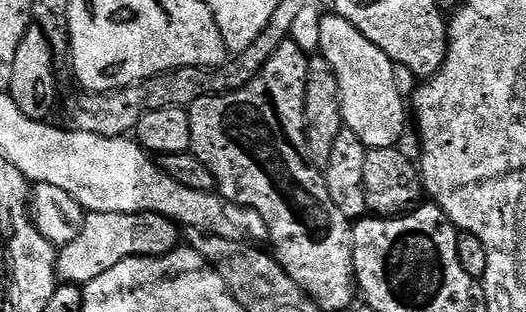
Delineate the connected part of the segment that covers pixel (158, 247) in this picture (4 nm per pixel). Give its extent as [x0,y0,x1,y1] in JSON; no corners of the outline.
[55,212,181,288]

